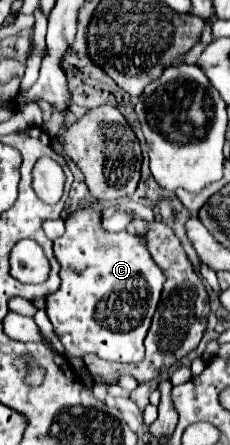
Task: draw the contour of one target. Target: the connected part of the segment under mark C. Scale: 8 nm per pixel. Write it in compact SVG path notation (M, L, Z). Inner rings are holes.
M81 206L65 218L65 234L53 242L53 250L61 264L61 286L57 292L47 294L45 312L55 328L57 338L65 348L63 354L67 358L83 358L85 354L97 354L103 360L115 362L143 360L143 340L161 300L161 290L167 282L165 274L145 248L145 242L127 232L107 232L101 224L101 210L93 206Z

